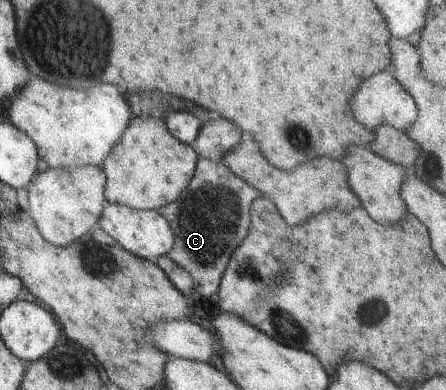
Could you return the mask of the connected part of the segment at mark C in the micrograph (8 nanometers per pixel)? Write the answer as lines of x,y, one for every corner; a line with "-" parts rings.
199,156
196,161
194,176
185,189
185,207
183,207
183,195
181,195
177,199
175,211
173,211
173,203
157,209
169,222
174,235
174,244
168,251
167,256
191,274
195,296
211,297
211,295
218,293
220,279
227,267
229,258
241,245
249,231
251,202
259,197
262,197
262,195
258,189
251,187
240,177
237,177
223,162

